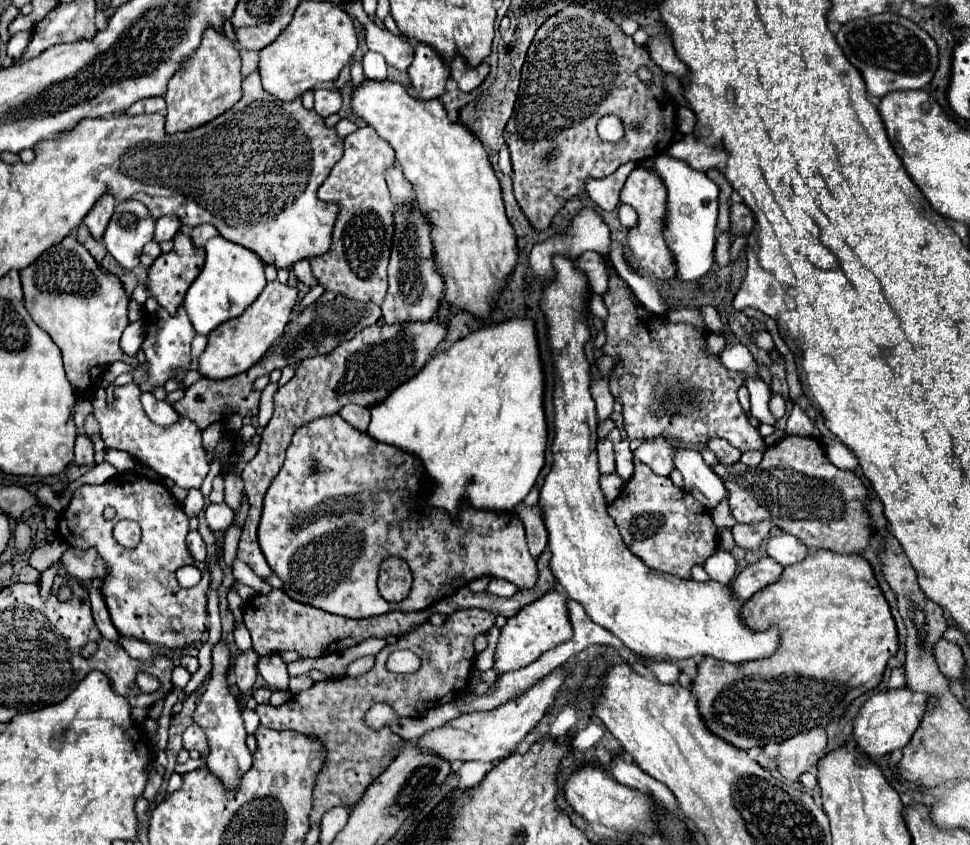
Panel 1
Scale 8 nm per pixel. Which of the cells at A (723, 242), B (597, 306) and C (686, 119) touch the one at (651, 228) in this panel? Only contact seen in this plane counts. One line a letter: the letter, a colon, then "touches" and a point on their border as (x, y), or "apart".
A: apart
B: apart
C: apart

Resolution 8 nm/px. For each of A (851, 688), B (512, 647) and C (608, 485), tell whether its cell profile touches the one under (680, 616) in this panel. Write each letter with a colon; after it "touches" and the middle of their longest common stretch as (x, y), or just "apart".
A: touches (750, 630)
B: touches (562, 592)
C: touches (602, 491)

